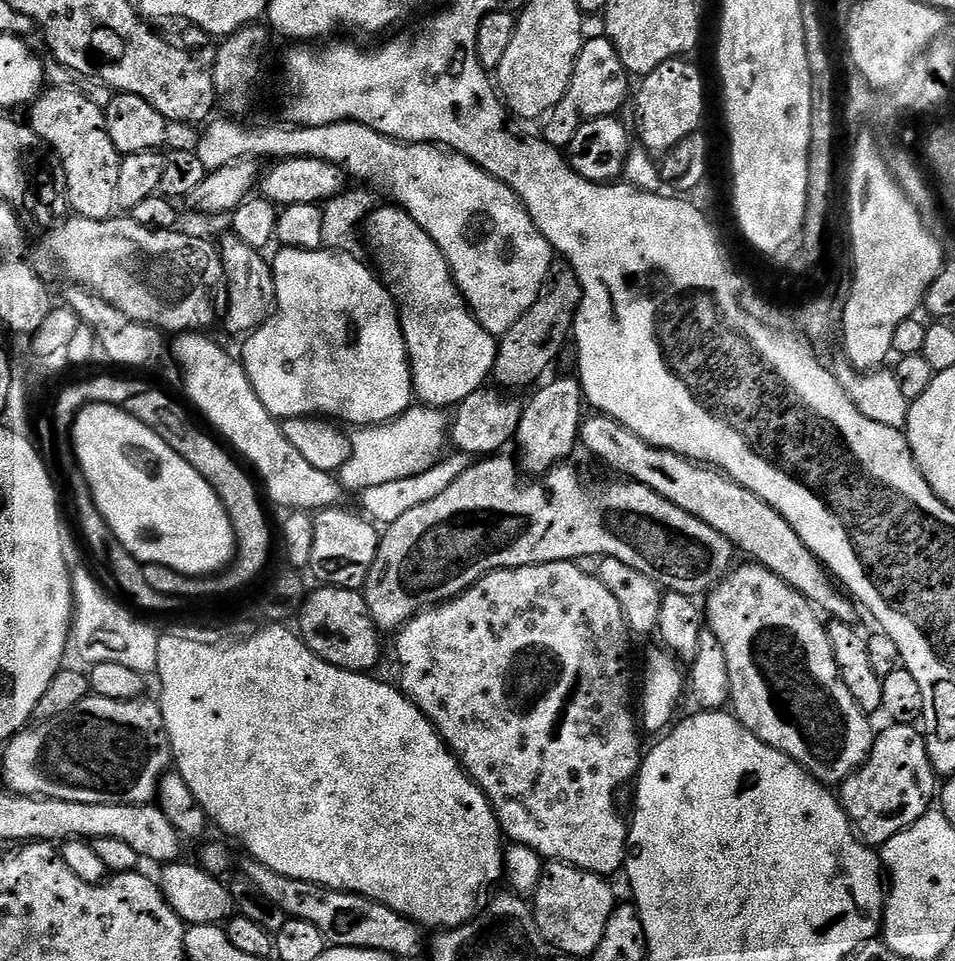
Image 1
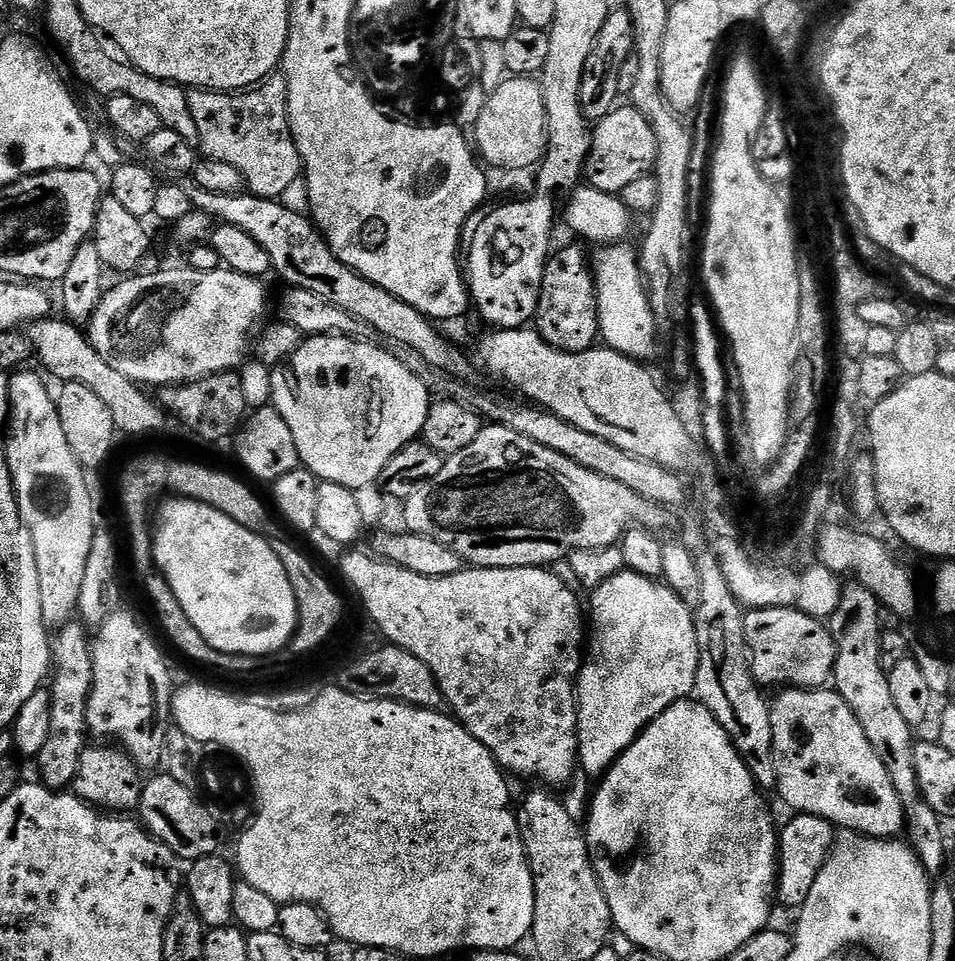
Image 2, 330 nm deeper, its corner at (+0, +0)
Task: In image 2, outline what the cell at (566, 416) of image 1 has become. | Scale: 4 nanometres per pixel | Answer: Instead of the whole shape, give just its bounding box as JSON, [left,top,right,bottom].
[534,243,600,352]

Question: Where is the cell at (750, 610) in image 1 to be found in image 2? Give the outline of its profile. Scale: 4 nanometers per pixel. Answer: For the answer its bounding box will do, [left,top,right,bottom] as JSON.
[770,687,905,842]

